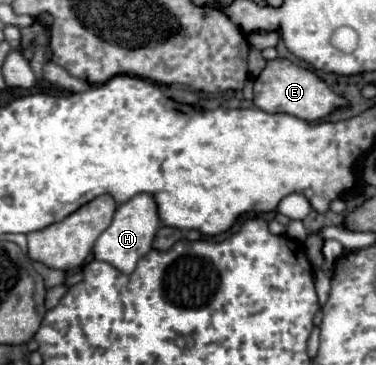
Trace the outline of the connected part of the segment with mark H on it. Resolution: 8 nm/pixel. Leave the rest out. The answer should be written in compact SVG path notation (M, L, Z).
M149 193L135 195L133 199L129 199L127 203L117 207L111 225L99 235L93 255L95 255L95 259L117 267L121 273L129 273L137 267L137 261L151 251L151 243L153 243L153 237L155 237L159 225L161 225L161 221L157 215L157 203L155 203L153 195L149 195Z

